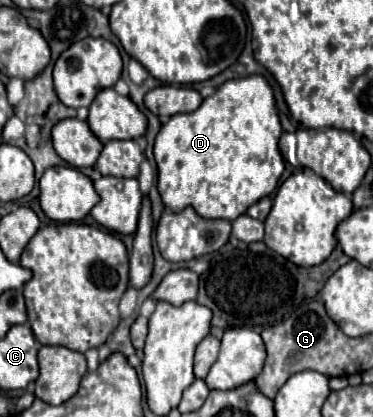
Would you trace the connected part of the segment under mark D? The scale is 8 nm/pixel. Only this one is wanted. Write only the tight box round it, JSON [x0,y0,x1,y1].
[153,75,285,219]

